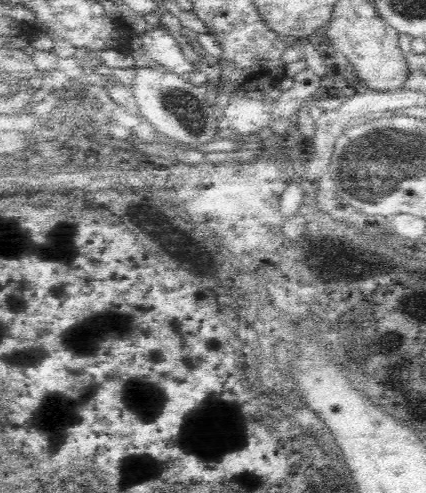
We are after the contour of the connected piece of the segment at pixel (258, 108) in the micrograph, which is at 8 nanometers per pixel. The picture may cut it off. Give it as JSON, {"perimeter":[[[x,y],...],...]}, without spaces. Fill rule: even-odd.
{"perimeter":[[[235,97],[225,107],[225,119],[231,131],[238,135],[251,135],[267,127],[271,115],[265,101],[251,97]]]}

